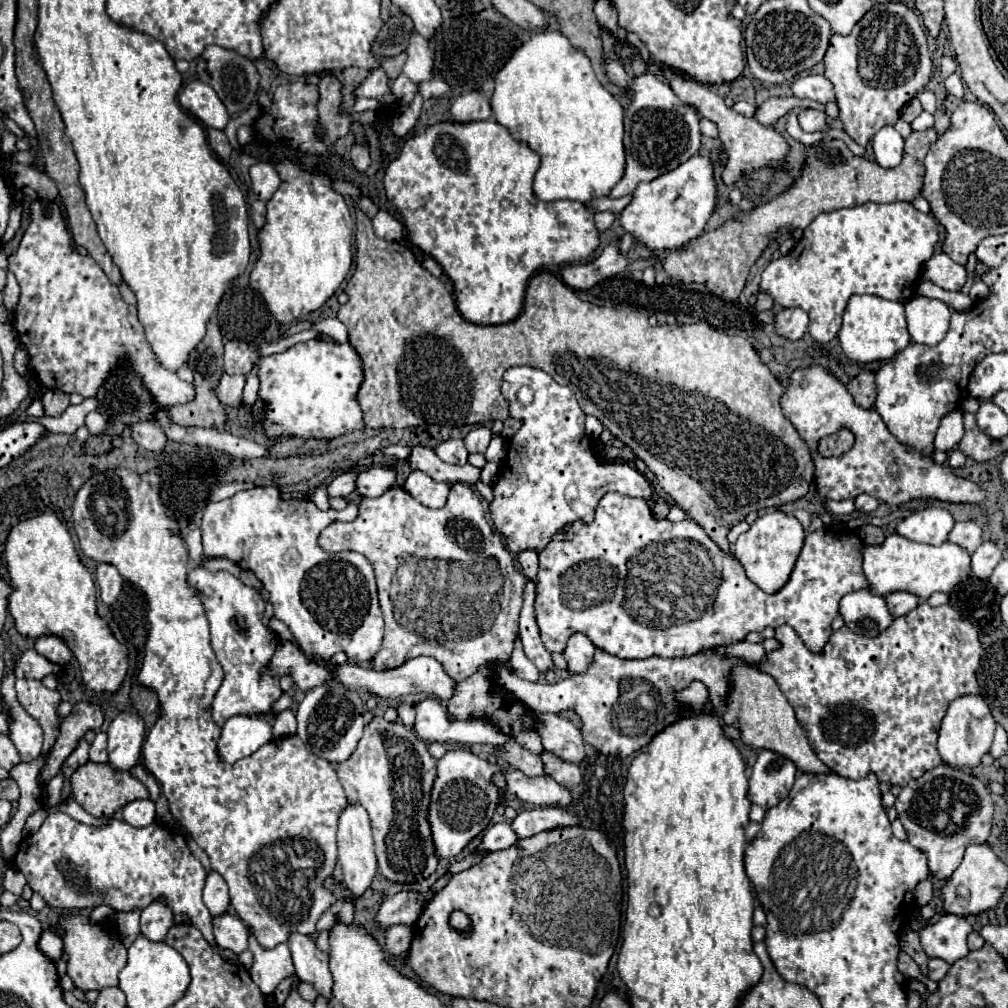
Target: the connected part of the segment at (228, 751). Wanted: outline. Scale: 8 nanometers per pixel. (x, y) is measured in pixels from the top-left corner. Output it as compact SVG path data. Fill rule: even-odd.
M232 716L222 726L218 754L224 762L236 762L254 754L272 740L272 724L264 716Z

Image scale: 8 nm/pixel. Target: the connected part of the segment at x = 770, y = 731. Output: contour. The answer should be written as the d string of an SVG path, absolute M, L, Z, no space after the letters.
M738 666L736 672L732 672L732 682L734 682L734 688L728 696L728 708L724 708L724 714L720 720L728 726L738 728L740 738L746 746L750 746L754 750L758 750L758 748L772 750L772 752L792 760L800 772L830 774L828 766L824 762L820 762L820 758L810 748L806 732L800 728L792 706L788 704L788 700L784 698L784 694L780 692L780 688L772 676L768 676L764 672L756 672L754 668Z

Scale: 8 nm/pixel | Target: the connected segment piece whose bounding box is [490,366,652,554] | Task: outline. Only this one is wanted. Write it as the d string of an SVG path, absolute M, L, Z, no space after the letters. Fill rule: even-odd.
M512 366L504 372L502 378L502 394L510 402L510 416L522 420L522 428L508 440L508 456L506 464L500 470L498 482L492 486L494 500L490 502L490 514L494 526L504 536L504 542L510 552L534 550L540 554L548 542L558 536L566 526L582 520L584 524L592 524L594 510L598 502L608 492L620 492L632 498L652 498L652 486L648 480L630 464L602 464L590 450L590 440L586 436L584 418L586 414L576 402L576 396L570 388L560 386L552 380L544 370L530 366Z

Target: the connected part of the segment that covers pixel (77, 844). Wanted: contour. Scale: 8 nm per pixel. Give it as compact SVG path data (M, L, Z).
M58 810L58 812L52 812L46 816L46 820L38 832L34 832L32 836L26 836L20 842L14 864L26 876L26 882L32 888L32 892L38 892L50 908L86 910L86 908L96 908L96 906L110 906L116 912L130 912L134 908L144 910L150 902L160 900L166 906L170 906L170 910L174 914L186 914L188 920L202 932L206 942L222 958L234 960L234 962L238 960L238 956L234 952L220 948L214 940L212 916L202 902L206 870L202 868L200 860L196 860L196 856L188 848L182 834L178 834L174 830L170 832L170 830L158 826L156 822L146 828L134 828L120 818L112 818L104 826L86 826L86 824L74 820L72 816L68 816L66 812Z

